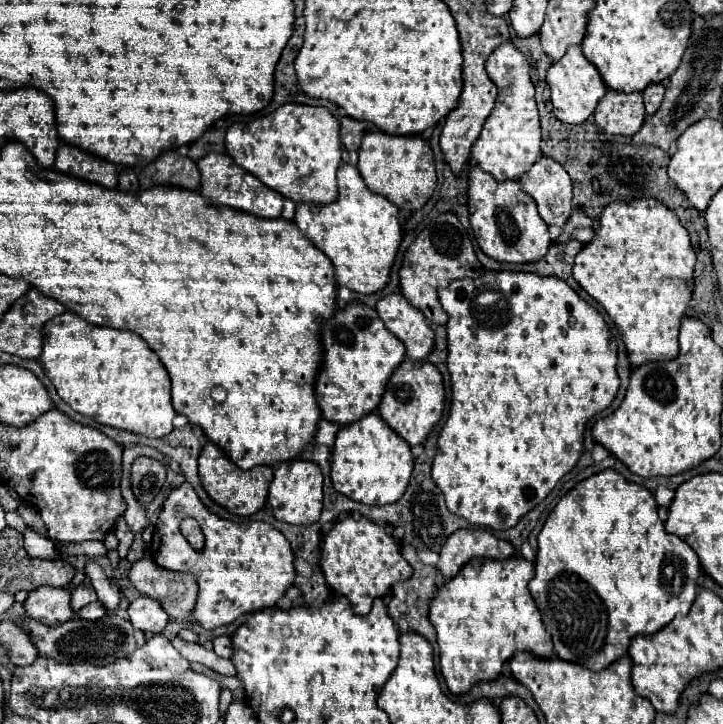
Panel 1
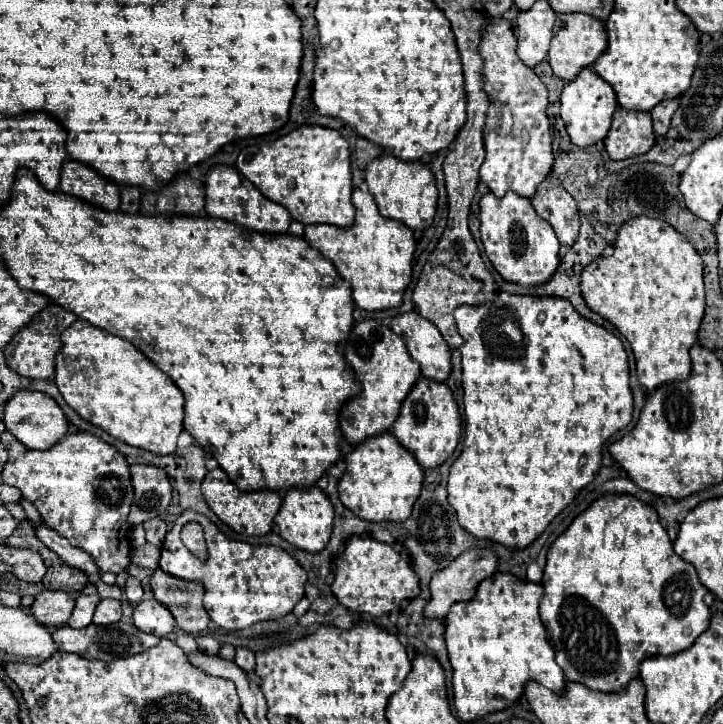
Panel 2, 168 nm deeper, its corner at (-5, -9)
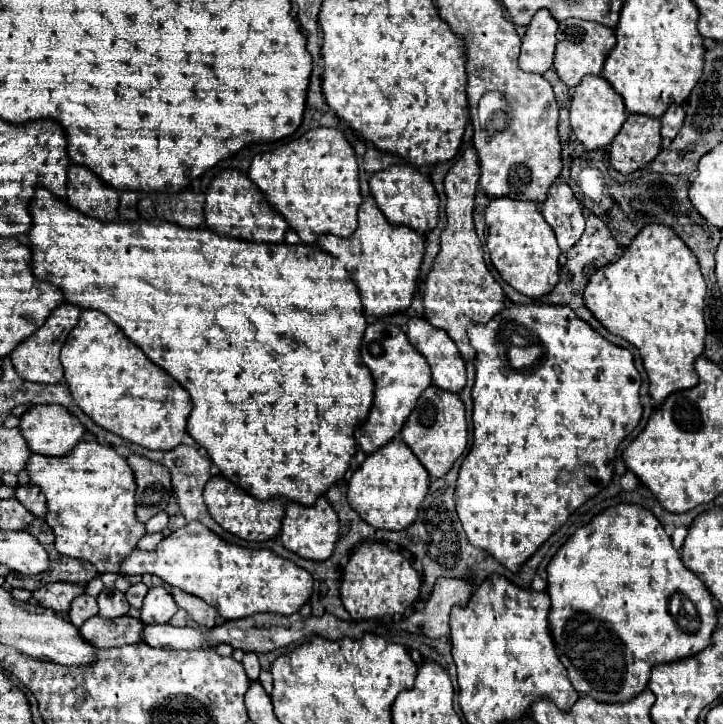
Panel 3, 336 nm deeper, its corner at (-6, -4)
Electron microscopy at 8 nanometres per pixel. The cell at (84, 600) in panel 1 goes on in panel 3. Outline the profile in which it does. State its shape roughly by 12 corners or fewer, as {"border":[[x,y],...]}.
{"border":[[91,595],[73,599],[69,619],[81,627],[97,615],[97,601]]}

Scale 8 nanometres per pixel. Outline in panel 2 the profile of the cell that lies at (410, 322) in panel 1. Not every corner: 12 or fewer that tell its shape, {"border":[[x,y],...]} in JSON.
{"border":[[418,312],[392,318],[422,376],[444,382],[450,346]]}

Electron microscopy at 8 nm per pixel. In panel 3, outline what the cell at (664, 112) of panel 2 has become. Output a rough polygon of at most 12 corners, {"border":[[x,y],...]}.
{"border":[[671,105],[661,117],[661,135],[673,141],[679,133],[685,113],[679,105]]}

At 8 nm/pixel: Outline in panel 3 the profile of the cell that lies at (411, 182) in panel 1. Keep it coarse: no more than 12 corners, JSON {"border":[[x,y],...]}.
{"border":[[391,165],[369,185],[391,225],[435,229],[439,197],[415,167]]}

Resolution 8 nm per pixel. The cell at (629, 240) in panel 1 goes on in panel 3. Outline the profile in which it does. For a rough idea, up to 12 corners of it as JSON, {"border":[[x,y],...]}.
{"border":[[651,223],[585,287],[661,405],[697,385],[705,281]]}

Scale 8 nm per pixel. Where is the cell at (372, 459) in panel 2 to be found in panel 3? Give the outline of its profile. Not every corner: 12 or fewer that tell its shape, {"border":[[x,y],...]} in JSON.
{"border":[[393,439],[349,481],[363,521],[403,531],[417,519],[429,473]]}

